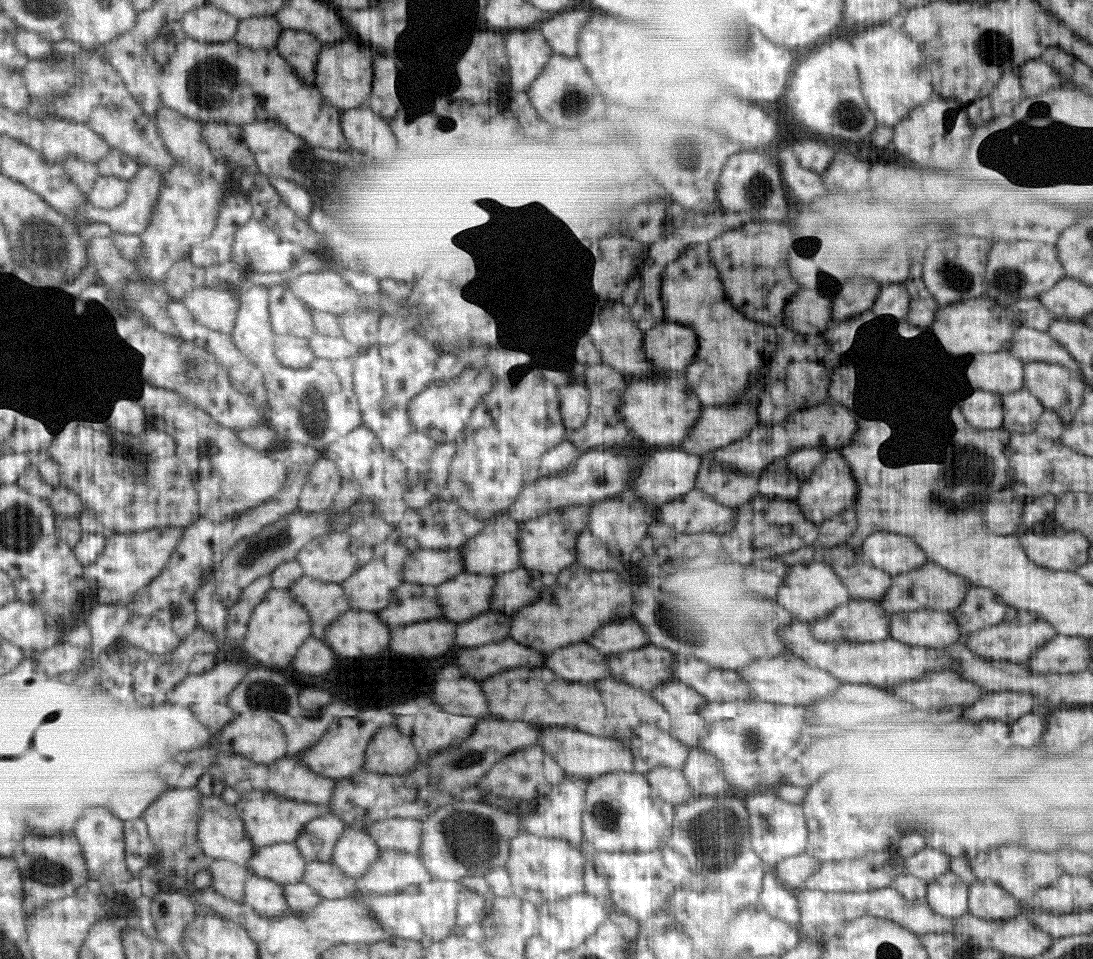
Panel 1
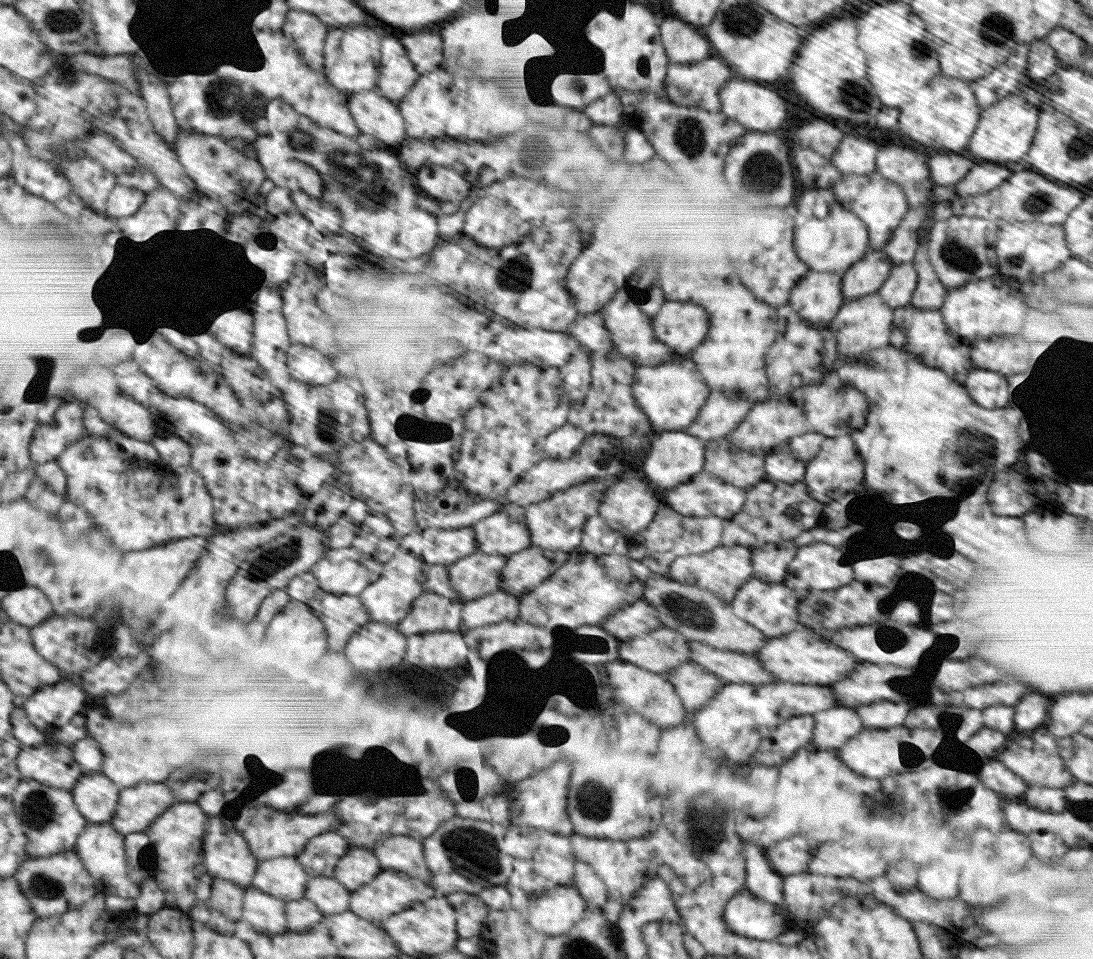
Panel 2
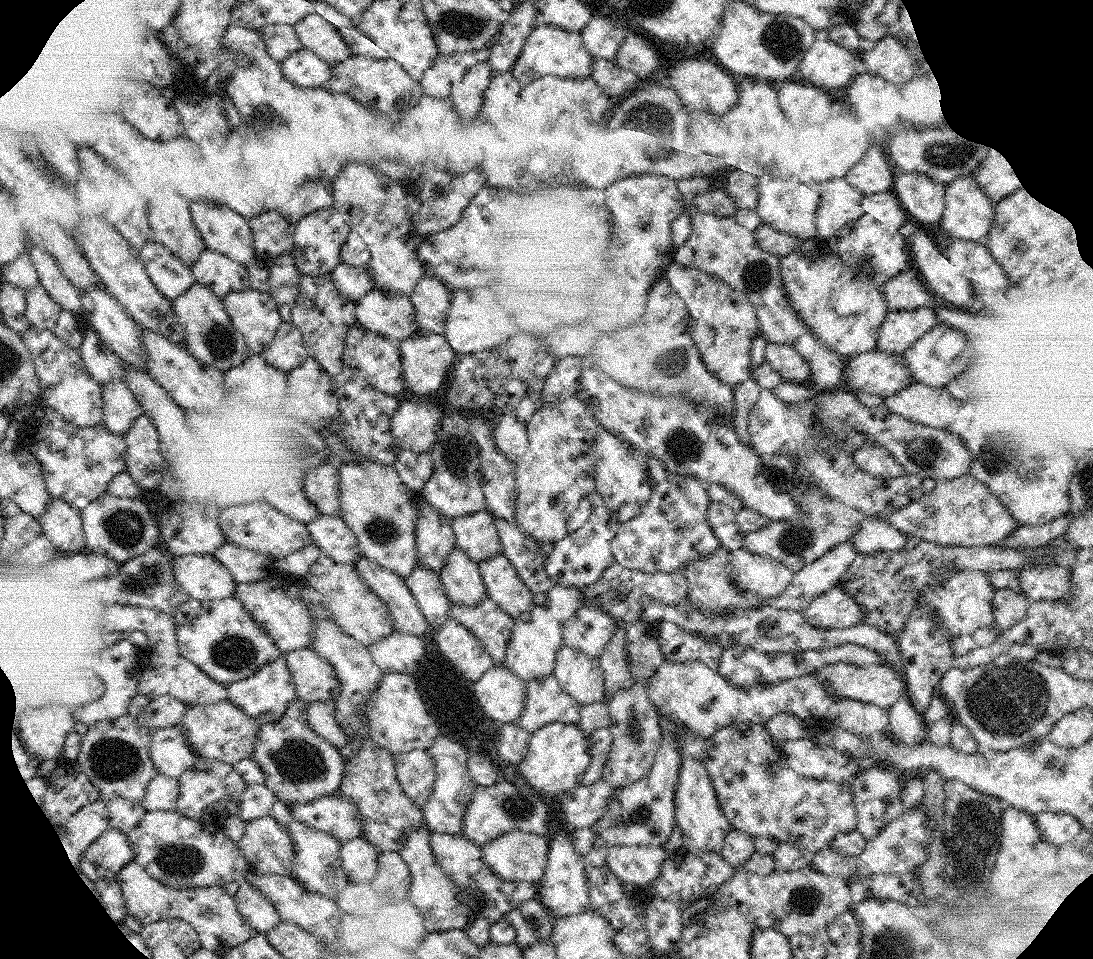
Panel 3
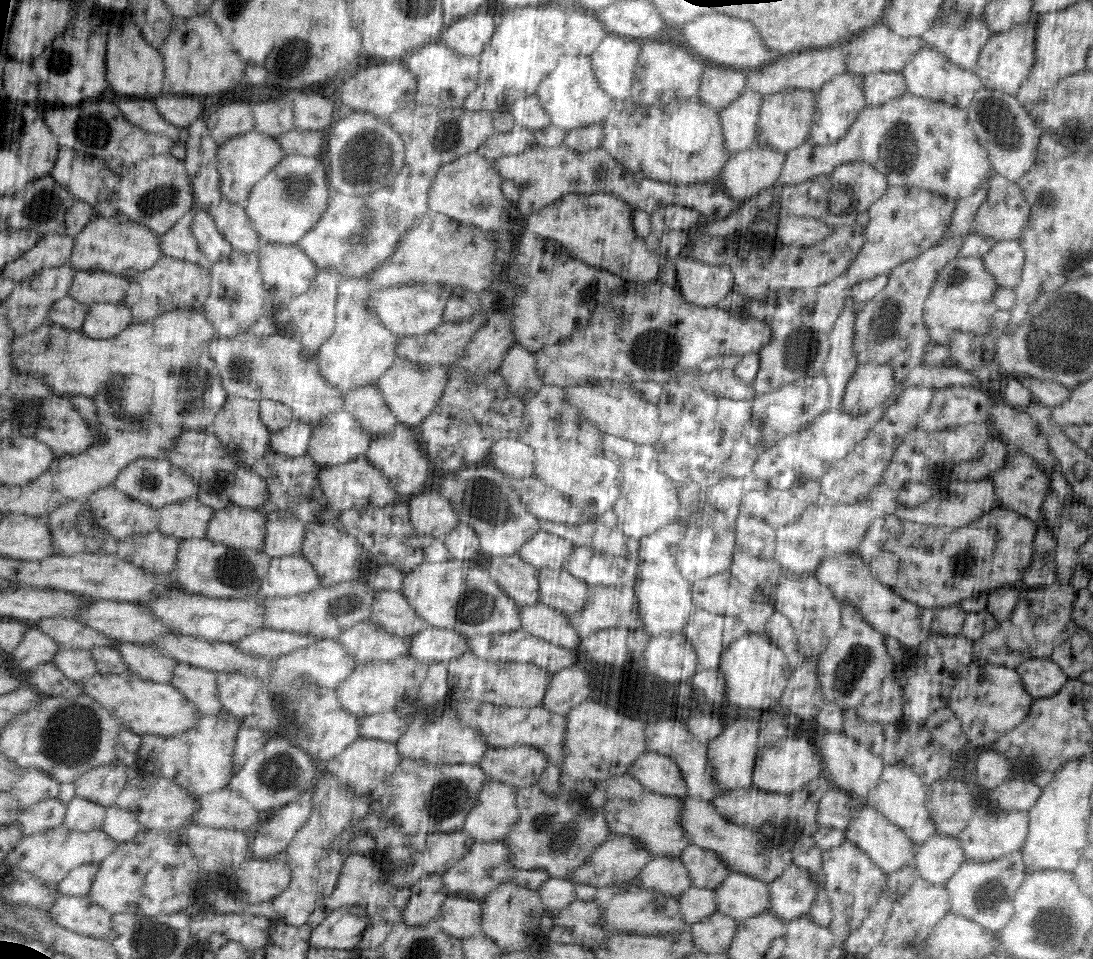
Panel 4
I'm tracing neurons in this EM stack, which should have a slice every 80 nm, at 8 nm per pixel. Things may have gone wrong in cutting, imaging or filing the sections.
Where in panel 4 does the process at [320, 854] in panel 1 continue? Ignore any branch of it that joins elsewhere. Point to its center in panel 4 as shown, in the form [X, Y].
[706, 870]

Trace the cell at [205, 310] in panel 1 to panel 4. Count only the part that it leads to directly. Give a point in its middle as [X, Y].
[869, 386]

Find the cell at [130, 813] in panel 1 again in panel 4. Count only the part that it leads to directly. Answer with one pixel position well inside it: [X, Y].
[889, 847]

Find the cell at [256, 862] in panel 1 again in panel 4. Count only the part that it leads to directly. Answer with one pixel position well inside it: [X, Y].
[739, 896]

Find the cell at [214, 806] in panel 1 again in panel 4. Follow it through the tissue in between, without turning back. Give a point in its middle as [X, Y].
[792, 896]

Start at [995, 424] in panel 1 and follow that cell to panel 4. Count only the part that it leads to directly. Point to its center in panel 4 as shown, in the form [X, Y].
[103, 320]

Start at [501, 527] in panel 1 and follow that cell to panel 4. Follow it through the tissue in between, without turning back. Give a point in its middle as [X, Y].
[544, 550]

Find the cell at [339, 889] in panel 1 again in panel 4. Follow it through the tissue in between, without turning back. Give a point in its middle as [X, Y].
[698, 904]

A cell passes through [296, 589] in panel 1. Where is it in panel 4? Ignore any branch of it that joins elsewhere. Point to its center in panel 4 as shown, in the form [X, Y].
[708, 632]

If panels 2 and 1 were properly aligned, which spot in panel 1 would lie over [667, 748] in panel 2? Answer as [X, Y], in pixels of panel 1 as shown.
[699, 766]

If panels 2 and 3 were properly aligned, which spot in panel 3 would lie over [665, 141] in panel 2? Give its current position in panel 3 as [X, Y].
[681, 167]

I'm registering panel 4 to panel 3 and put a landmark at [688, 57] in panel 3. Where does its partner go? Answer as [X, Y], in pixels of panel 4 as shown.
[356, 78]

